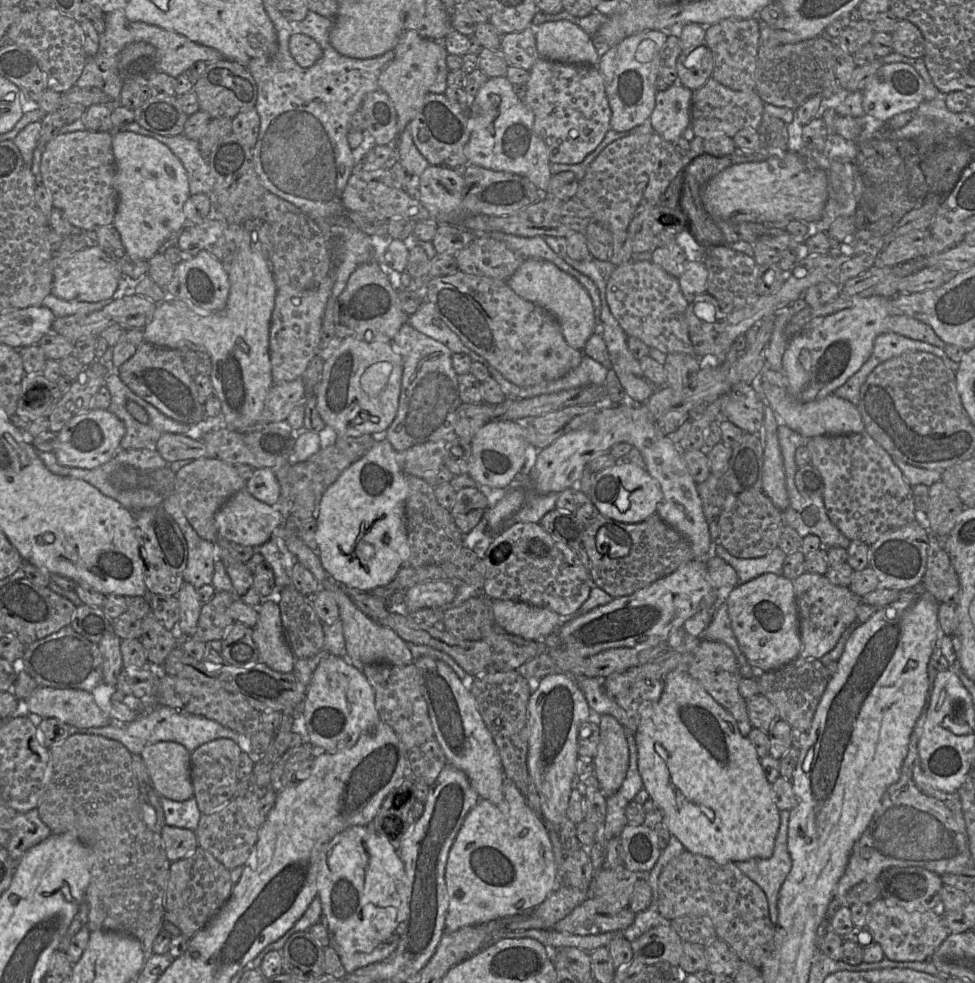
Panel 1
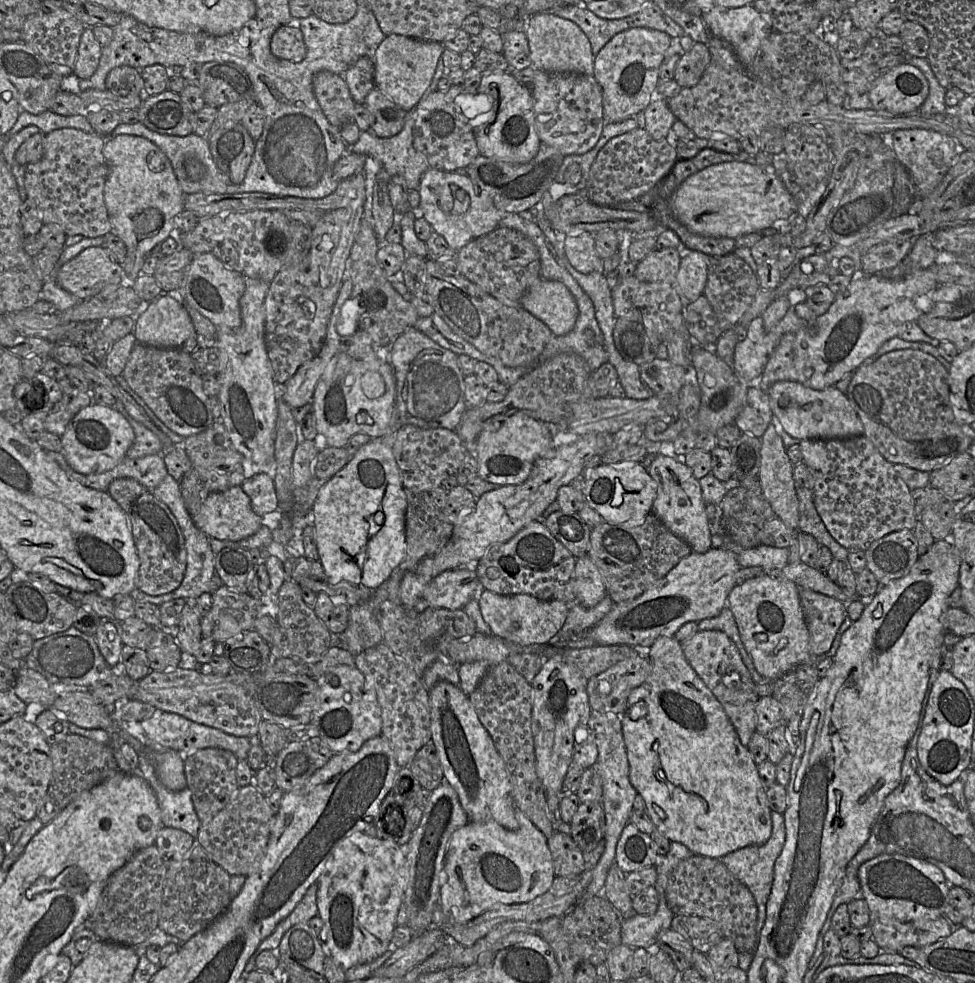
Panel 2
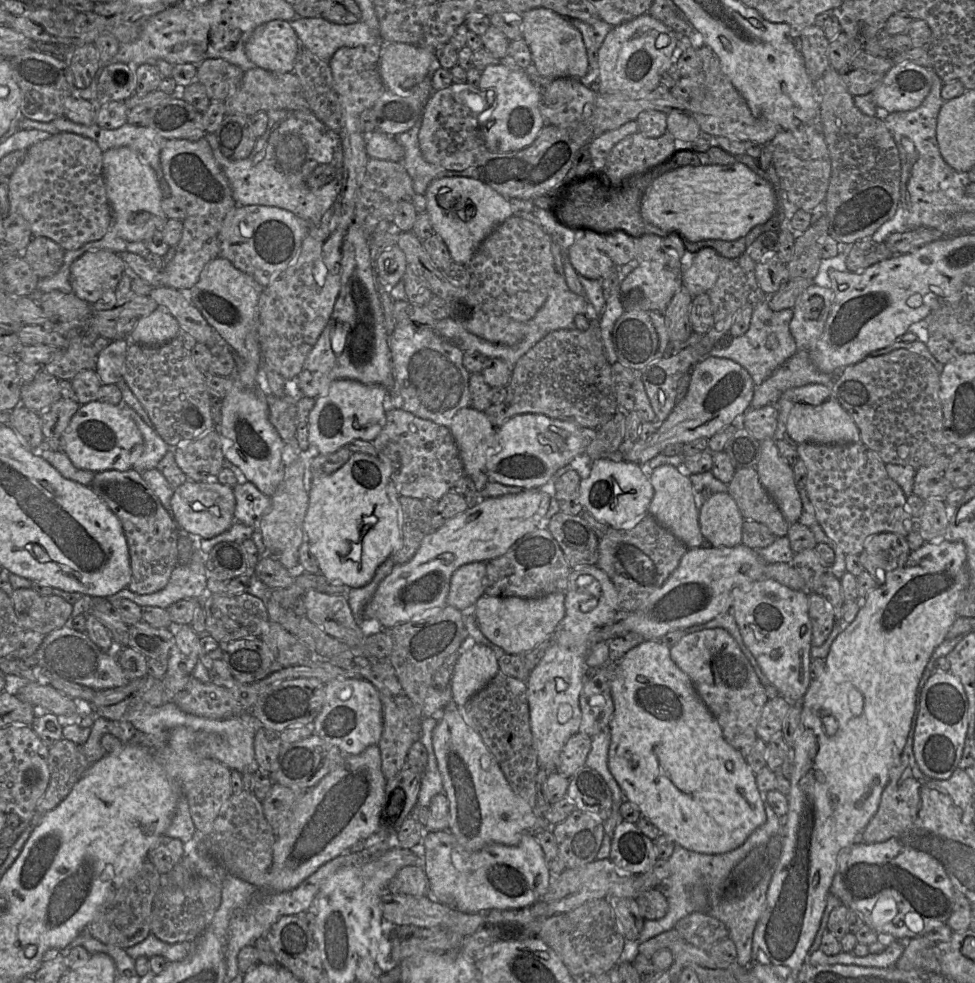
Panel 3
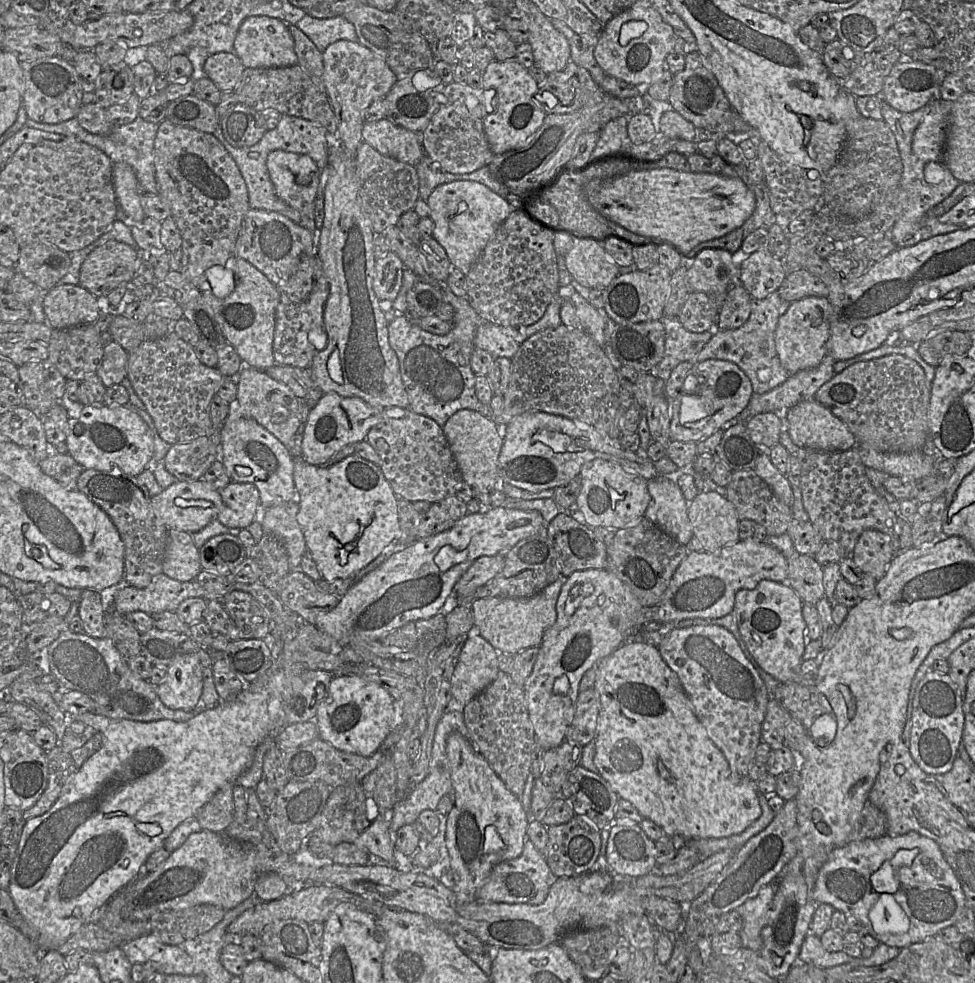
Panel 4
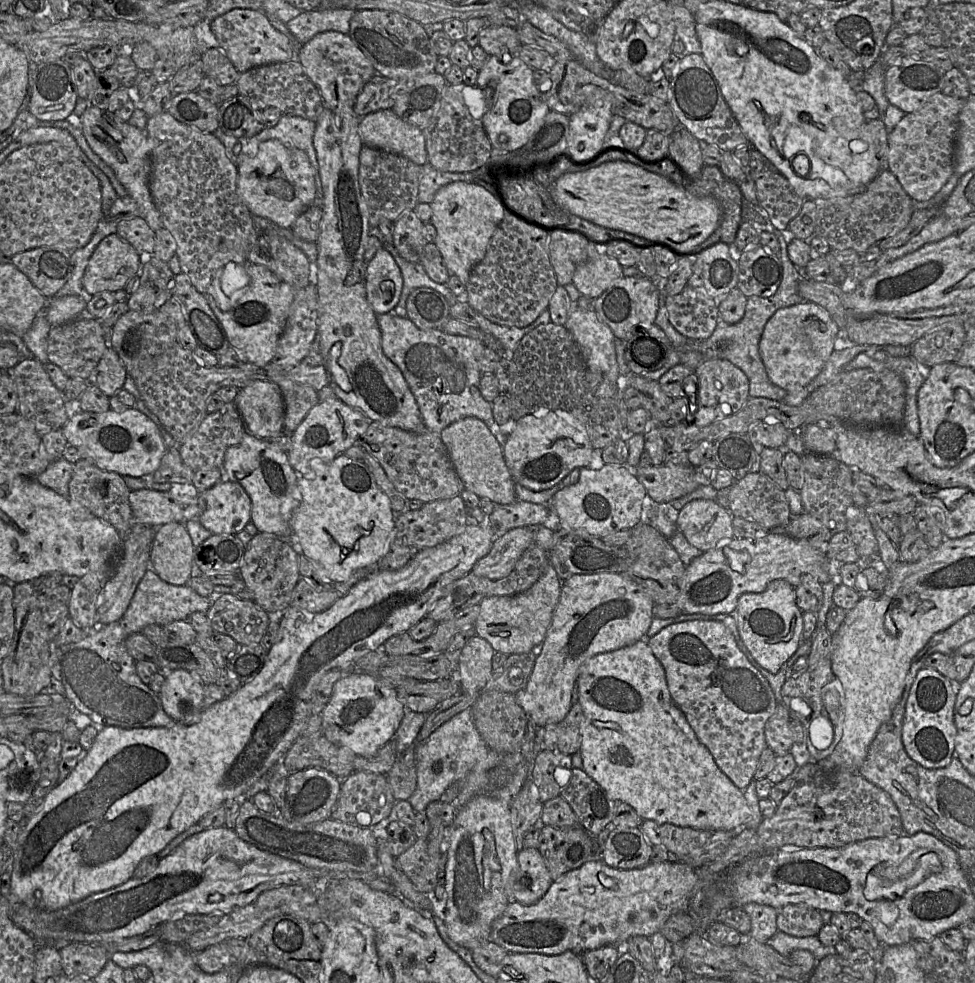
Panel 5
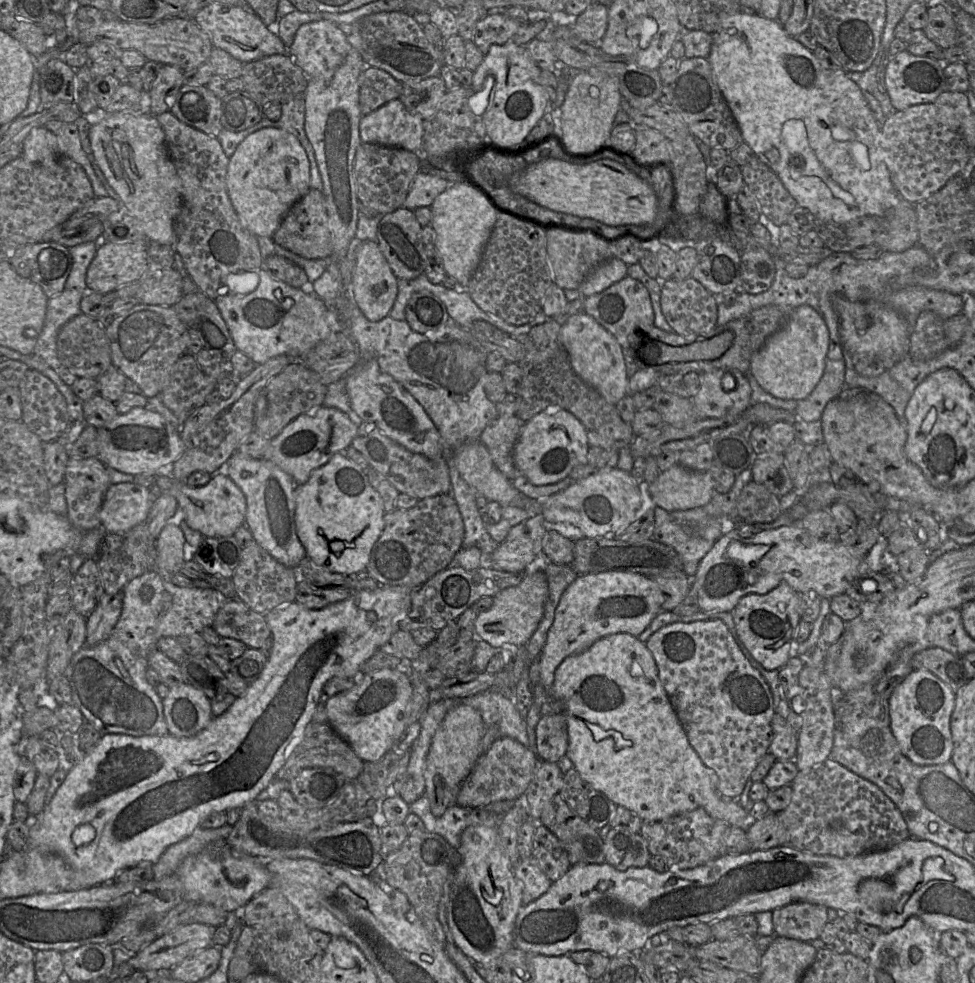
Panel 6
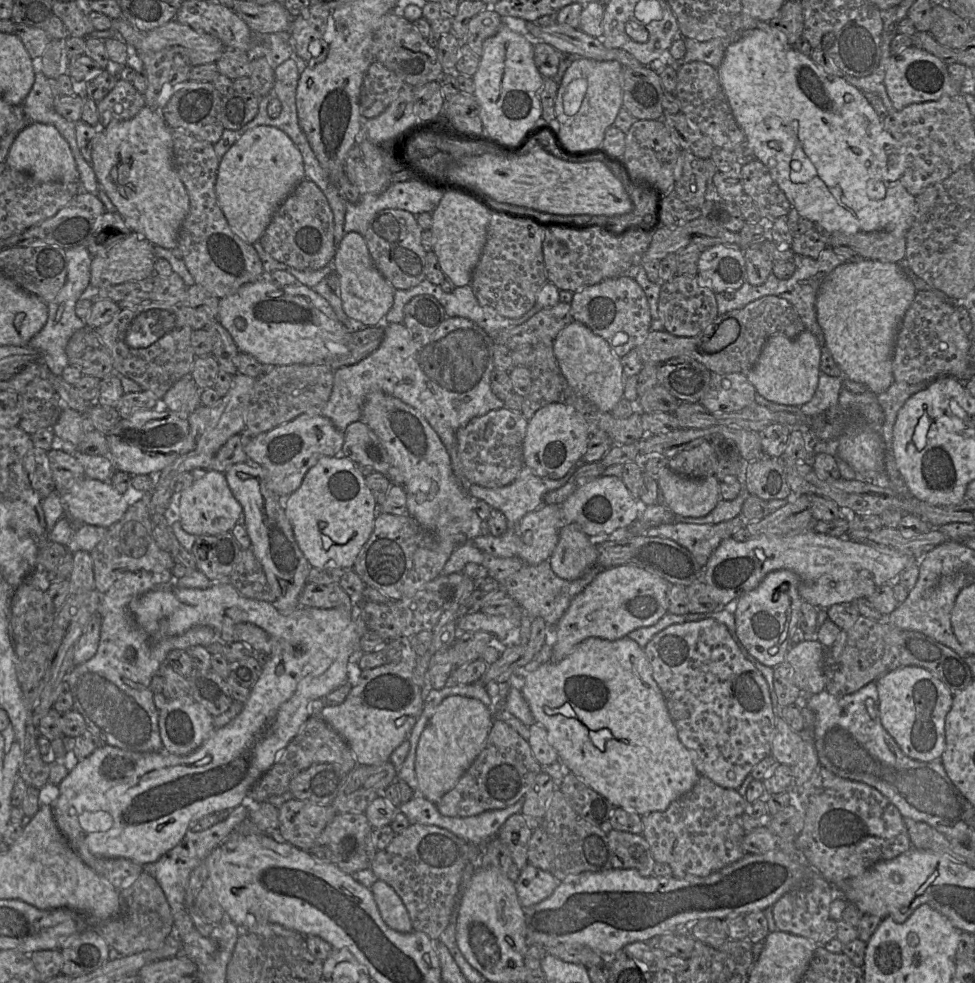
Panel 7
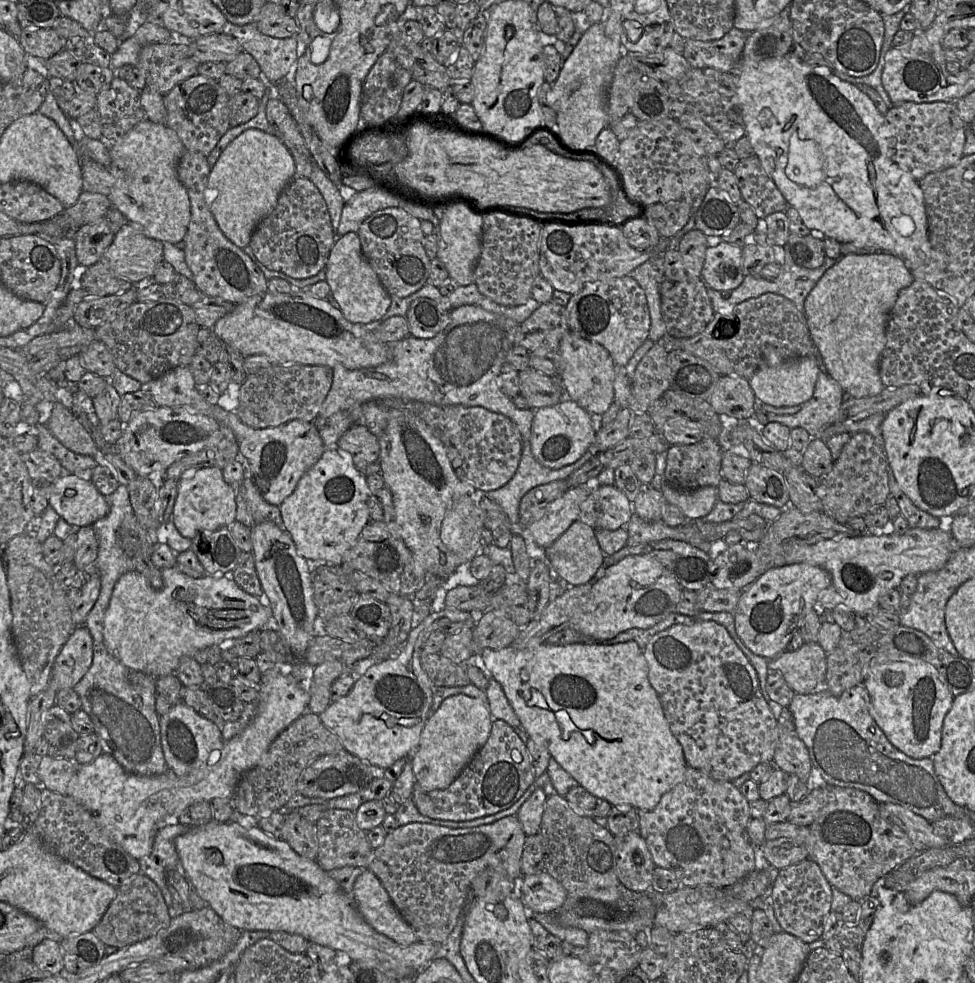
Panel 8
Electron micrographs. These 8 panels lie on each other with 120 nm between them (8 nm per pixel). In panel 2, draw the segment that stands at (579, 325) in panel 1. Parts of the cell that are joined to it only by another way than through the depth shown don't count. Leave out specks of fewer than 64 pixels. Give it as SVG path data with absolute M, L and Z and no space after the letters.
M538 279L523 295L520 305L549 327L555 336L568 334L578 317L574 296L559 281Z

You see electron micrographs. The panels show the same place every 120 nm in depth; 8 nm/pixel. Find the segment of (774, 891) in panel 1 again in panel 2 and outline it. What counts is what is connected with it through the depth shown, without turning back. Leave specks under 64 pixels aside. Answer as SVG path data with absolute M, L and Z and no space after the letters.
M771 812L772 831L769 840L762 845L751 845L731 852L720 859L727 869L745 885L755 898L758 918L756 931L759 935L766 918L766 905L772 889L774 879L774 866L780 856L785 843L784 814Z

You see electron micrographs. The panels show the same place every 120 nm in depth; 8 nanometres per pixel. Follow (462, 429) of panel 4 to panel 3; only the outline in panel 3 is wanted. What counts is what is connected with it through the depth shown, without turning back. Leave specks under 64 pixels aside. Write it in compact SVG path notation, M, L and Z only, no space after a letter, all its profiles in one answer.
M472 407L460 409L453 417L449 430L459 448L465 475L485 472L495 429L484 412Z

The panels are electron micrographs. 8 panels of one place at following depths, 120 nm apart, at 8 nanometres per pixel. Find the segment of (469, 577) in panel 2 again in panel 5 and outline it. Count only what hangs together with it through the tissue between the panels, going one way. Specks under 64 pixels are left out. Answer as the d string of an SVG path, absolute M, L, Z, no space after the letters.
M517 527L497 537L488 554L480 558L471 572L488 579L506 577L523 552L534 543L534 527Z

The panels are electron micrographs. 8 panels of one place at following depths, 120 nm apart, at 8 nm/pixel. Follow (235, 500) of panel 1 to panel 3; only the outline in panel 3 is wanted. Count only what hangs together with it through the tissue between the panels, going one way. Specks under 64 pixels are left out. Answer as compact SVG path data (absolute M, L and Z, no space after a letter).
M187 479L174 489L171 498L171 515L178 527L195 539L215 537L233 525L235 521L235 496L233 488L217 481L195 482Z

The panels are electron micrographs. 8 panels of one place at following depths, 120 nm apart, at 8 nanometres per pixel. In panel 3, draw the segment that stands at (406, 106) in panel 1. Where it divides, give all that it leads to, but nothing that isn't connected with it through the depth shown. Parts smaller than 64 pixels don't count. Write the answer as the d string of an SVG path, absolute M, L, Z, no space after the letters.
M401 42L383 43L380 75L390 92L401 95L428 75L436 48L423 48Z

